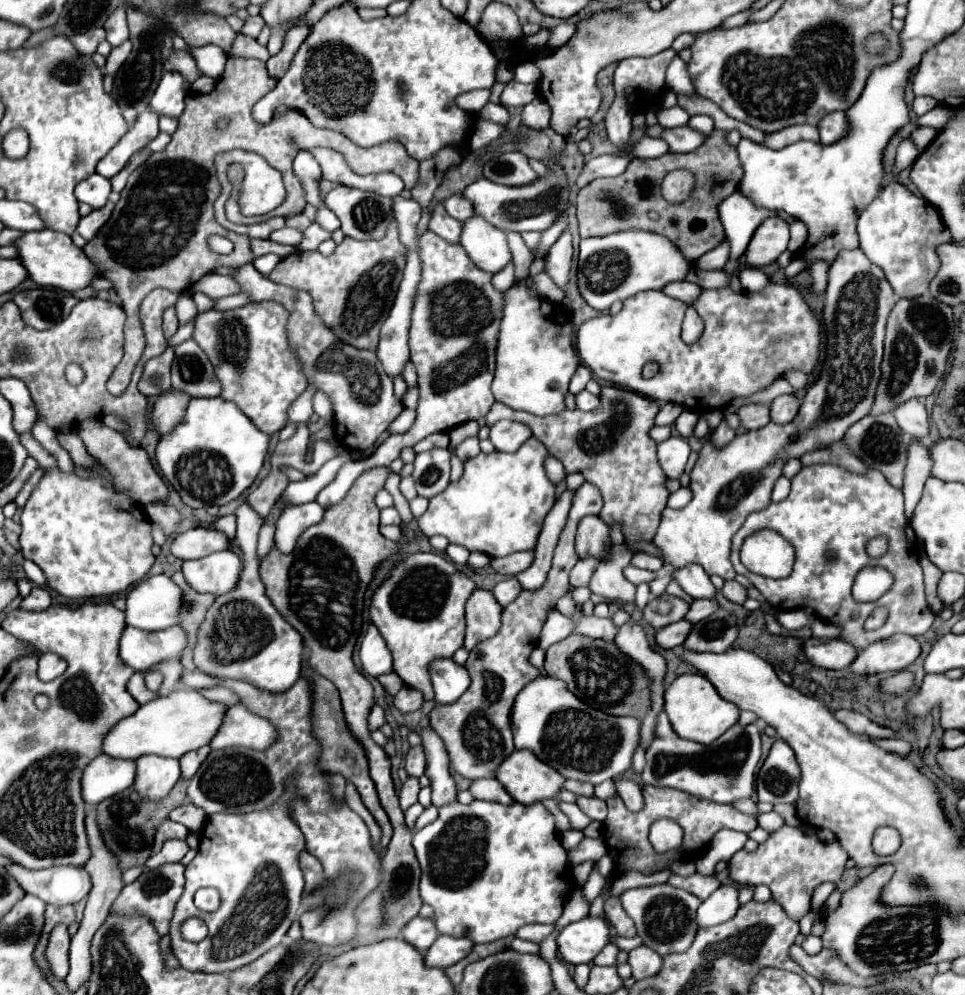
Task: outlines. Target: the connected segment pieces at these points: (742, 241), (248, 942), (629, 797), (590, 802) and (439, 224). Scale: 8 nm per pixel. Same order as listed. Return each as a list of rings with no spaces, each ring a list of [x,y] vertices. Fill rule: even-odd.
[[[739,191],[721,201],[718,214],[730,244],[731,259],[737,259],[745,252],[757,223],[773,215],[771,211],[759,211],[759,207],[751,207],[751,203],[747,203]]]
[[[287,785],[281,801],[267,811],[245,815],[221,813],[207,817],[199,835],[199,853],[185,869],[185,891],[177,901],[169,929],[173,955],[183,969],[203,973],[233,971],[255,961],[285,939],[285,933],[301,907],[303,875],[299,869],[299,853],[305,849],[301,829],[287,815],[287,803],[291,797],[293,787]],[[201,887],[215,887],[221,893],[221,905],[217,911],[205,913],[193,905],[193,893]],[[187,917],[199,917],[207,923],[209,935],[201,943],[189,943],[181,937],[179,927]]]
[[[615,779],[615,789],[617,789],[617,795],[625,801],[627,809],[639,811],[643,807],[641,787],[635,781],[631,781],[631,779]]]
[[[577,797],[577,805],[585,815],[589,815],[595,821],[603,821],[607,817],[607,805],[603,799],[597,797]]]
[[[437,205],[435,211],[433,211],[433,217],[429,221],[429,229],[433,229],[433,233],[437,233],[439,237],[443,237],[449,243],[459,243],[461,241],[463,223],[457,221],[457,219],[451,219],[443,211],[443,205]]]

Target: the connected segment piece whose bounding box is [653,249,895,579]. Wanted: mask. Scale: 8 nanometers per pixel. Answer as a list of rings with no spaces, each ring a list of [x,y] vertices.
[[[845,249],[837,255],[829,269],[829,285],[825,291],[825,333],[827,333],[827,357],[823,363],[821,377],[807,389],[807,395],[801,401],[801,409],[797,417],[787,425],[769,423],[757,431],[745,431],[737,435],[727,447],[715,449],[709,441],[699,451],[699,459],[691,471],[691,487],[693,499],[683,509],[665,507],[661,515],[661,525],[653,543],[663,551],[665,561],[675,565],[677,569],[697,563],[705,569],[707,575],[719,575],[723,579],[733,579],[735,571],[729,561],[731,539],[743,525],[745,517],[751,511],[765,509],[771,503],[771,489],[775,481],[783,475],[783,465],[787,459],[803,457],[809,451],[825,449],[843,439],[847,427],[857,423],[865,415],[869,415],[875,403],[875,391],[881,379],[881,359],[883,359],[883,339],[885,339],[885,321],[895,305],[895,293],[885,279],[881,267],[871,263],[861,249]]]

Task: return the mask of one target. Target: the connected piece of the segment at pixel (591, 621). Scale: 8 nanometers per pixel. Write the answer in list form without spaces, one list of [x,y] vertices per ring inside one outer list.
[[[593,615],[581,617],[581,621],[575,625],[575,633],[587,635],[591,639],[603,639],[607,643],[613,643],[617,637],[619,627],[611,619],[597,619]]]

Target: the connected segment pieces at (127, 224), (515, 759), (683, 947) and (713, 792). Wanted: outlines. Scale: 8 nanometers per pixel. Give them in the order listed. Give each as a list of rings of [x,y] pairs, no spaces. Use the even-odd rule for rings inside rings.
[[[229,55],[225,71],[219,77],[215,89],[209,95],[187,95],[185,111],[179,117],[179,127],[173,133],[171,143],[161,153],[151,155],[147,163],[143,163],[143,167],[137,167],[135,173],[129,175],[129,181],[121,191],[121,199],[117,201],[111,219],[103,225],[99,237],[91,239],[91,243],[85,245],[83,251],[87,259],[91,259],[101,277],[113,283],[113,289],[119,295],[127,315],[124,328],[125,355],[107,381],[109,393],[121,395],[125,391],[131,381],[133,369],[141,359],[146,342],[139,321],[139,303],[151,289],[163,287],[173,293],[183,293],[217,267],[239,267],[253,261],[249,245],[237,245],[237,235],[223,229],[213,217],[213,203],[219,197],[219,179],[213,163],[217,153],[233,149],[259,153],[271,167],[283,173],[287,199],[273,213],[269,213],[273,217],[303,213],[307,205],[305,189],[301,179],[291,173],[291,159],[299,151],[313,147],[339,151],[351,171],[357,175],[391,171],[403,179],[405,189],[411,189],[417,183],[419,165],[397,141],[387,141],[371,149],[359,149],[337,131],[313,127],[299,111],[285,111],[279,117],[273,117],[267,125],[257,123],[251,115],[251,109],[263,95],[267,95],[275,87],[275,83],[275,77],[267,73],[263,61]],[[221,119],[227,119],[227,127],[217,127],[217,121]],[[213,233],[231,239],[235,245],[233,253],[211,253],[207,247],[207,237]]]
[[[515,749],[507,759],[503,759],[495,771],[495,779],[499,779],[507,793],[519,803],[535,803],[555,797],[565,781],[529,749]]]
[[[653,885],[625,891],[621,895],[621,903],[625,913],[633,919],[643,943],[649,949],[657,951],[661,957],[671,953],[683,953],[691,947],[697,935],[697,907],[701,905],[699,897],[673,885]]]
[[[661,711],[657,715],[657,725],[655,725],[655,737],[645,753],[645,769],[643,769],[643,783],[645,785],[655,785],[655,787],[673,787],[679,791],[685,791],[697,799],[707,799],[707,801],[715,801],[715,803],[735,803],[741,799],[751,799],[753,795],[753,783],[755,783],[755,767],[759,763],[761,757],[761,739],[759,739],[759,729],[757,725],[733,725],[731,729],[727,729],[719,739],[715,739],[709,745],[701,745],[695,741],[685,741],[679,739],[679,735],[675,735],[675,731],[671,729],[671,723],[665,715],[665,711]]]

